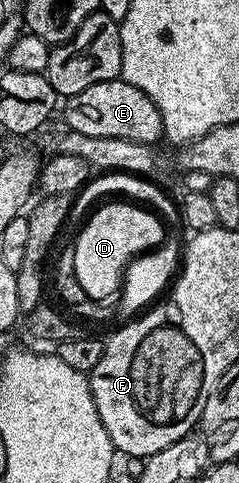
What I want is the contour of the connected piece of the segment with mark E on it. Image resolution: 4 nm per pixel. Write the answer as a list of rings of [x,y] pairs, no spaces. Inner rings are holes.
[[[124,78],[100,81],[100,85],[84,89],[84,93],[69,96],[65,103],[65,126],[76,133],[84,133],[88,137],[124,137],[124,141],[151,145],[163,138],[160,109],[156,109],[148,93],[140,93],[136,85],[128,85]]]

